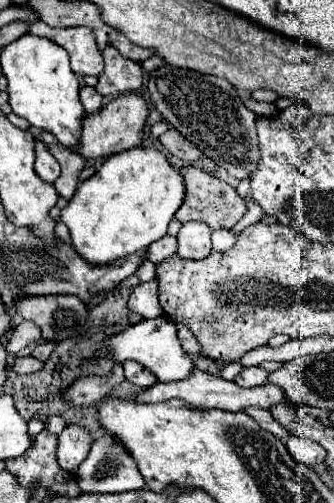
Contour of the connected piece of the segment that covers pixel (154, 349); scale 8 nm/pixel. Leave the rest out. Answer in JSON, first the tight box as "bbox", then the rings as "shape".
{"bbox":[105,317,193,383],"shape":[[[157,317],[157,319],[143,319],[137,325],[131,325],[127,331],[121,331],[117,335],[107,337],[105,341],[105,353],[113,359],[117,359],[119,363],[133,359],[139,365],[143,365],[145,369],[149,369],[159,381],[167,383],[167,381],[177,381],[189,375],[189,371],[193,371],[193,359],[183,351],[181,341],[177,337],[177,327],[175,323],[171,323],[171,319],[167,317]]]}

